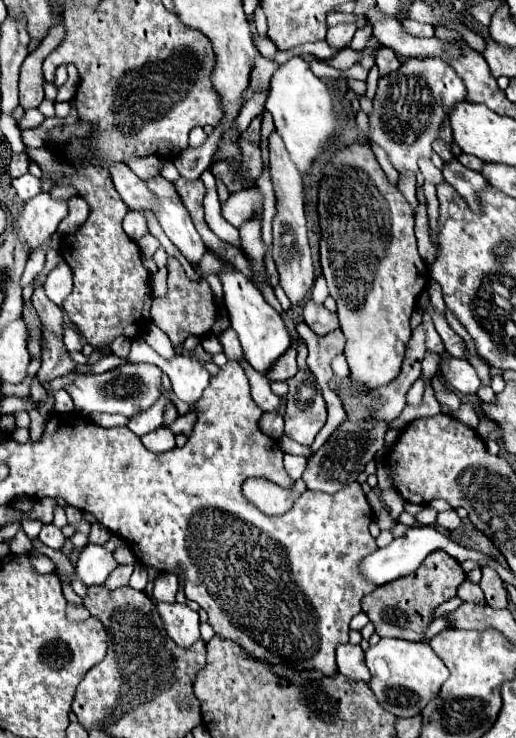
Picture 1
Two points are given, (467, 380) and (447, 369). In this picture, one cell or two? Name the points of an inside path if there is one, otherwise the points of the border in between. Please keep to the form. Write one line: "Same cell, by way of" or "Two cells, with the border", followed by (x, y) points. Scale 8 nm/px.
Same cell, by way of (457, 375)

